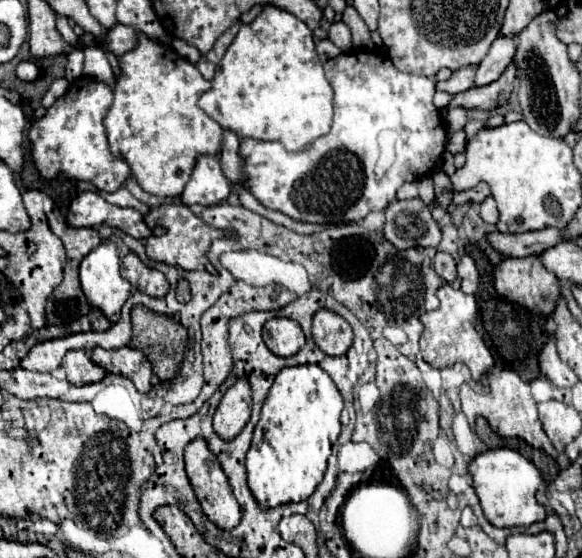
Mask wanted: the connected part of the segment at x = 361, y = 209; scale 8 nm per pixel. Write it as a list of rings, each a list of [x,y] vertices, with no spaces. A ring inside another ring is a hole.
[[[349,52],[325,62],[325,76],[335,92],[335,116],[331,132],[317,138],[311,148],[289,152],[283,144],[271,140],[241,140],[241,156],[245,158],[243,172],[247,174],[249,192],[269,210],[279,210],[293,220],[311,224],[347,224],[359,222],[373,210],[385,210],[399,186],[427,176],[441,154],[445,152],[447,132],[443,118],[433,104],[437,90],[435,78],[401,72],[387,56],[371,52]]]

